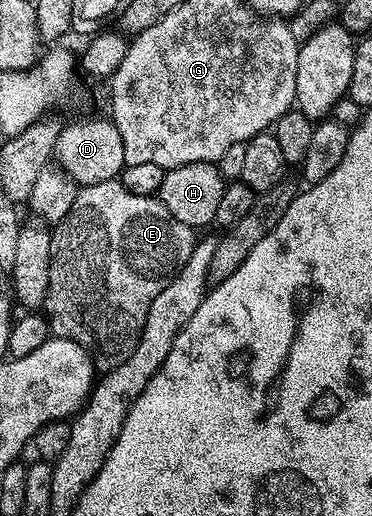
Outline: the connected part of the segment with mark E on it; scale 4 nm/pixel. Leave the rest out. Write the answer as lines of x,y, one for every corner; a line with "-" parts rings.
110,179
82,188
69,213
54,224
51,237
45,302
50,334
81,344
91,339
96,368
103,373
111,371
137,349
149,305
153,305
153,297
165,289
179,267
189,261
189,253
193,253
197,242
196,228
177,221
155,195
129,193
122,181

